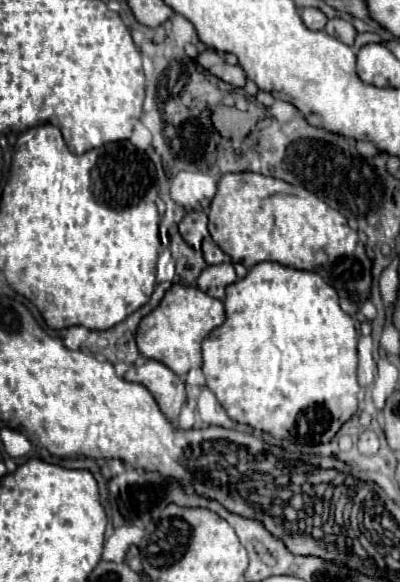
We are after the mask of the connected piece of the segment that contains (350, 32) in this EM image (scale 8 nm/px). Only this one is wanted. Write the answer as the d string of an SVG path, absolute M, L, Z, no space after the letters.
M331 18L327 22L327 26L325 26L325 32L329 32L329 36L335 36L343 44L349 44L349 46L353 44L353 38L357 34L357 30L353 28L353 24L347 22L347 20L341 20L341 18Z

